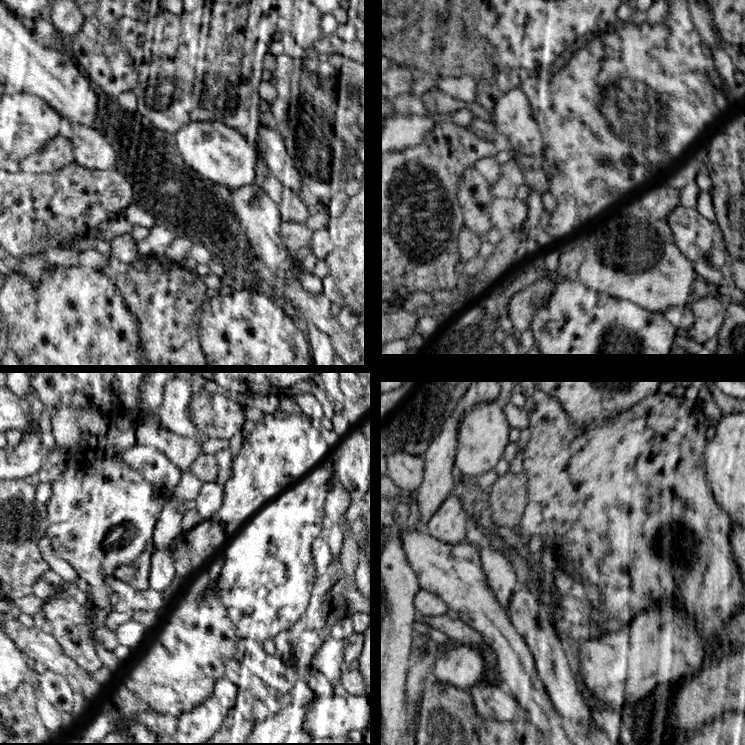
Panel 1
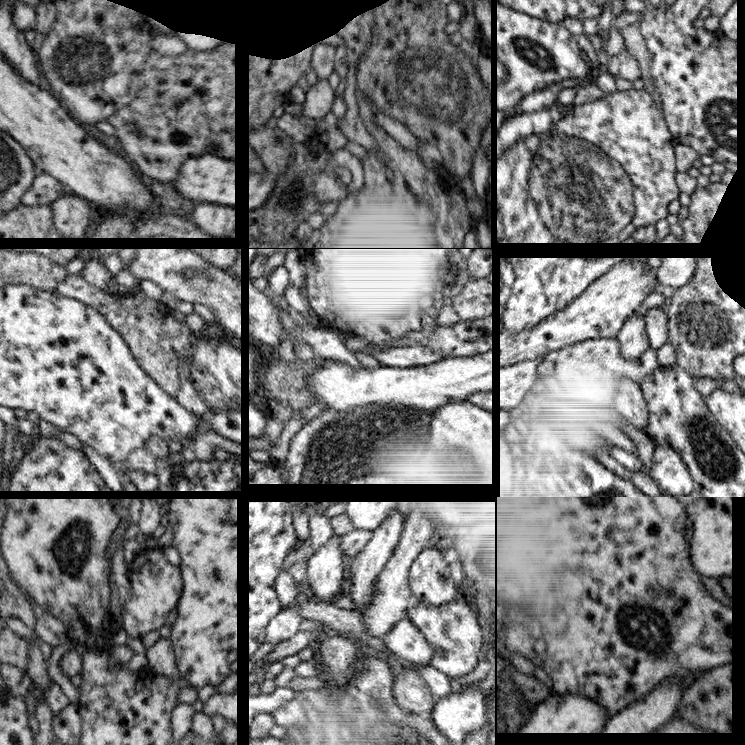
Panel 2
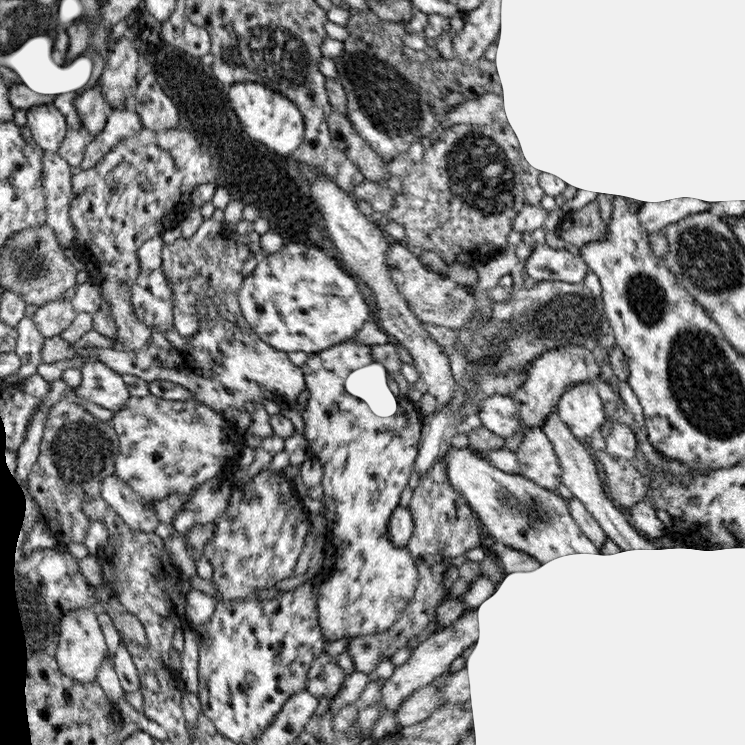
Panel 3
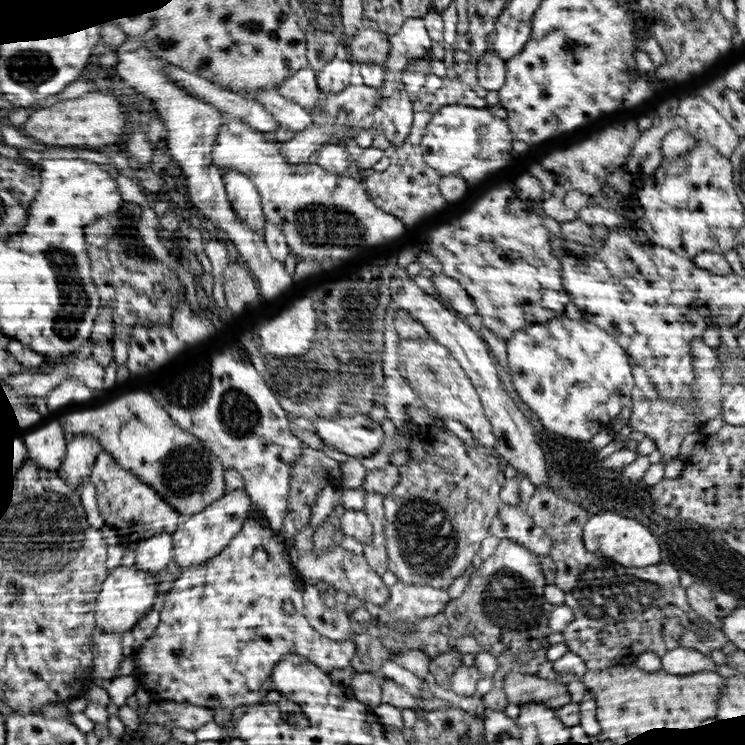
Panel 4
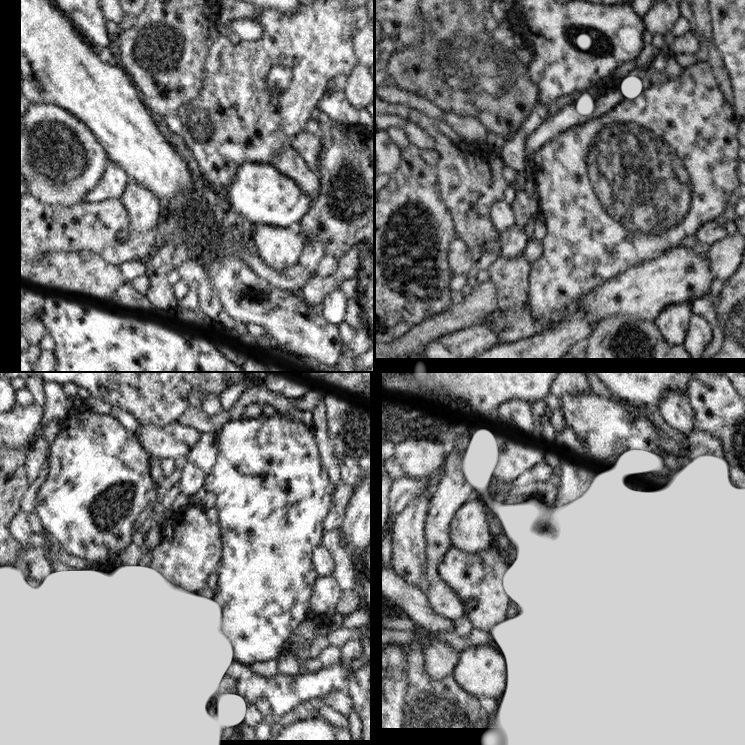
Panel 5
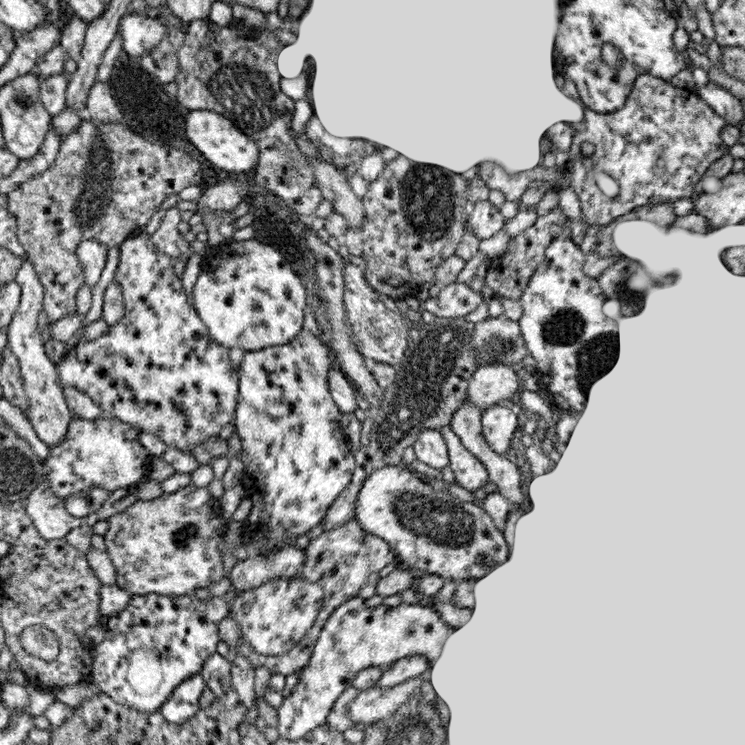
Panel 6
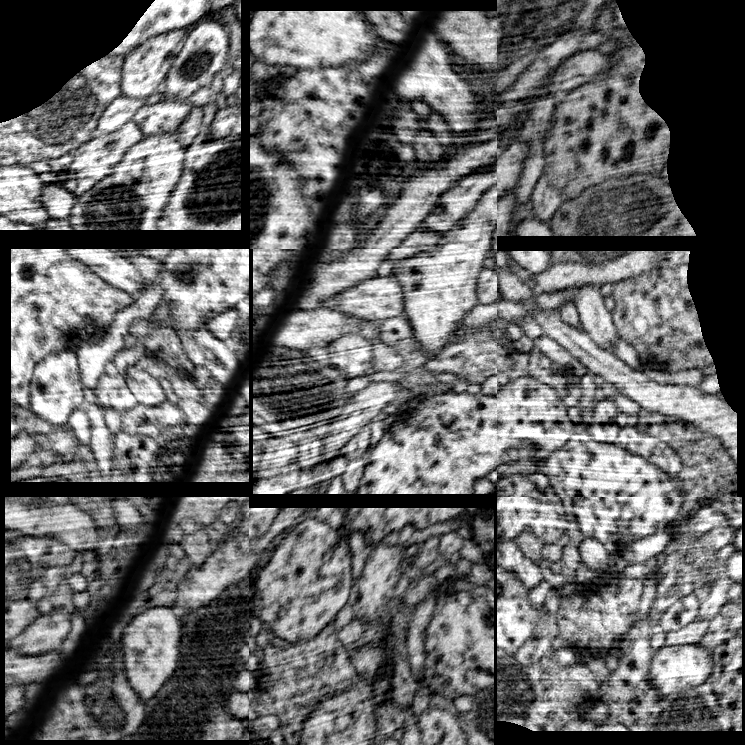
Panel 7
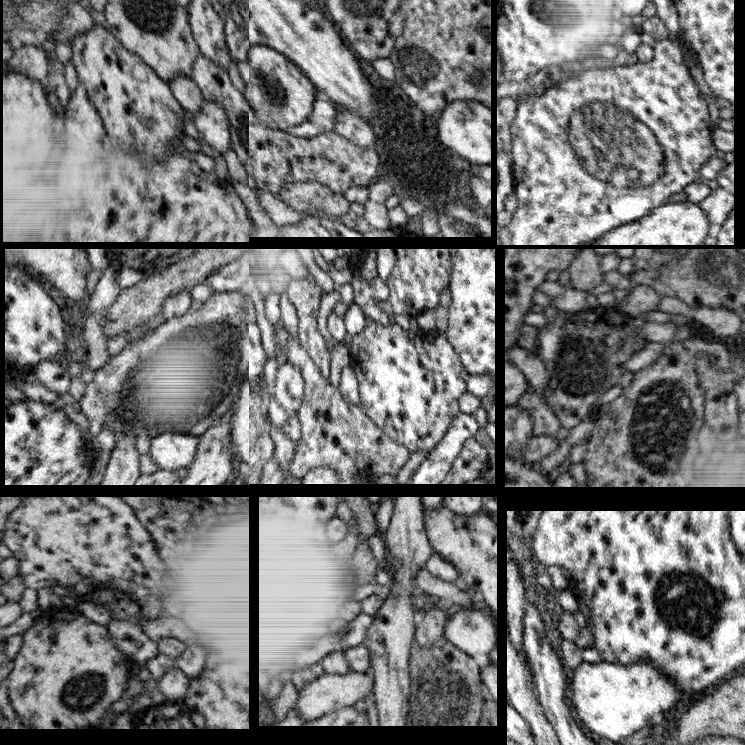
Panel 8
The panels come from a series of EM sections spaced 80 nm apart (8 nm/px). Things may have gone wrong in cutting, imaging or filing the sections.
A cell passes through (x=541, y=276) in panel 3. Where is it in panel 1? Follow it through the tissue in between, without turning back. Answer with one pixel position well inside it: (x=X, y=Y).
(x=619, y=124)

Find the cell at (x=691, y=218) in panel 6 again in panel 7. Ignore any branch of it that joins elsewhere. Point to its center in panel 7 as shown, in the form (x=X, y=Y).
(x=58, y=201)

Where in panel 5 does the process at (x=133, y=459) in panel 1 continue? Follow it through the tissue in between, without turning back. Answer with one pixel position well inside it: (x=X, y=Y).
(x=160, y=442)

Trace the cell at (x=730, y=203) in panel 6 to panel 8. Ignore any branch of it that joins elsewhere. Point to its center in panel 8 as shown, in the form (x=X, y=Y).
(x=678, y=227)

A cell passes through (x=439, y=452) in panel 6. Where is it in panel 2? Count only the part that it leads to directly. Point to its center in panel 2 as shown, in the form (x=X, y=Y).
(x=368, y=510)

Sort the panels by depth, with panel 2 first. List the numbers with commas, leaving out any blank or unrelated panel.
2, 5, 8, 1, 7, 3, 4, 6

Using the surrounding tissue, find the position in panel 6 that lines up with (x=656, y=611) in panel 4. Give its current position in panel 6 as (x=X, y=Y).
(x=204, y=62)

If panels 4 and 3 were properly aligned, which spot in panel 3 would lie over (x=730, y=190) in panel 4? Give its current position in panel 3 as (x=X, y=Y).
(x=122, y=445)

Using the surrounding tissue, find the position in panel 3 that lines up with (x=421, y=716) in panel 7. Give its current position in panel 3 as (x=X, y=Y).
(x=121, y=377)

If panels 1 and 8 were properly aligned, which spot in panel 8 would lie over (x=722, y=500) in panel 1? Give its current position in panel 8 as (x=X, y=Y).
(x=737, y=560)

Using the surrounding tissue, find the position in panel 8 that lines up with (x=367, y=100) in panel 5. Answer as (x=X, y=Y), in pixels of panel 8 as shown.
(x=596, y=290)

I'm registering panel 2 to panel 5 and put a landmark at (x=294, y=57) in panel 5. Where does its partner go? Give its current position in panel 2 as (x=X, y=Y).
(x=257, y=65)

